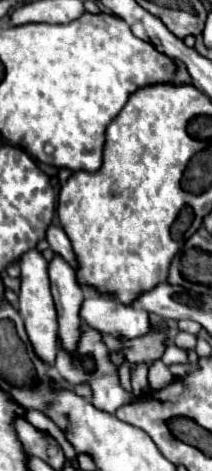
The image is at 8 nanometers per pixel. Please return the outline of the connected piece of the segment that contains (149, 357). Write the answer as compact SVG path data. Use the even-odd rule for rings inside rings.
M155 328L155 334L149 334L147 338L135 338L135 340L123 340L125 342L125 350L111 354L111 360L119 366L123 362L123 358L127 358L131 362L131 368L137 362L155 362L157 358L163 356L165 350L165 328Z

